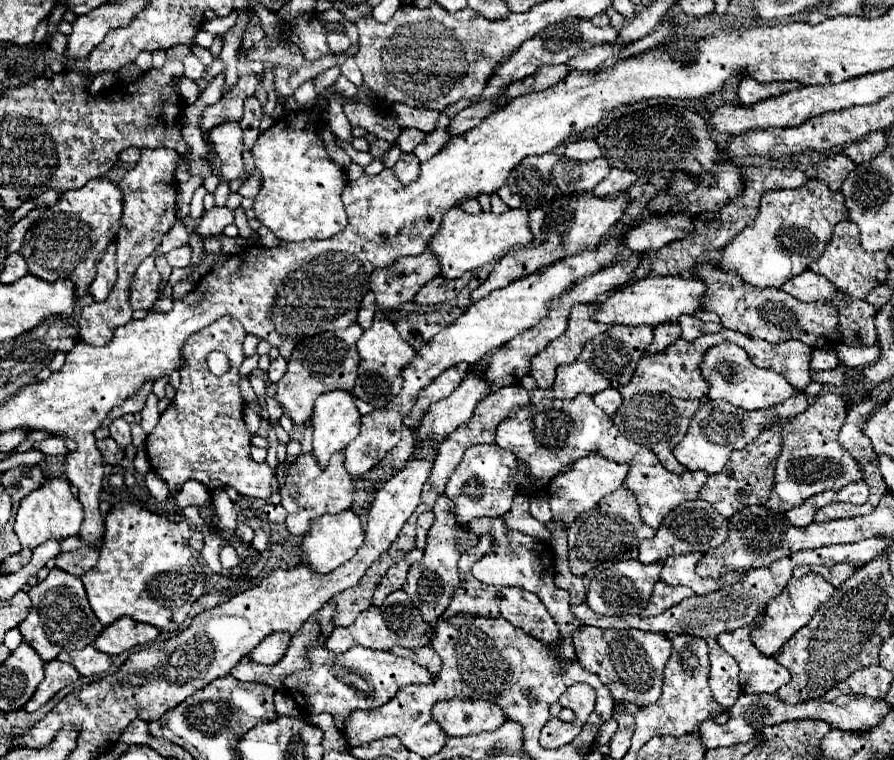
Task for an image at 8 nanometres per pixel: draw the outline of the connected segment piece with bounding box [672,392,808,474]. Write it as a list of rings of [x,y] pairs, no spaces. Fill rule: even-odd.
[[[804,392],[792,396],[792,400],[786,400],[786,404],[780,404],[780,408],[770,408],[770,412],[744,412],[728,402],[722,400],[706,400],[702,408],[692,416],[690,428],[682,442],[672,450],[674,458],[688,470],[702,470],[706,474],[716,474],[724,468],[728,462],[728,456],[732,450],[740,450],[746,444],[750,444],[756,438],[756,432],[772,420],[772,416],[796,416],[808,408],[808,400]]]

